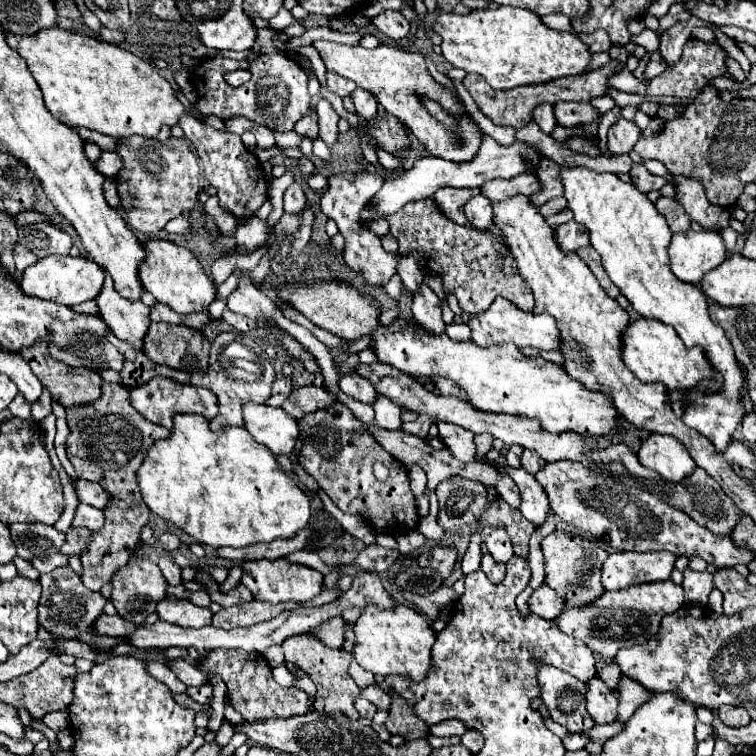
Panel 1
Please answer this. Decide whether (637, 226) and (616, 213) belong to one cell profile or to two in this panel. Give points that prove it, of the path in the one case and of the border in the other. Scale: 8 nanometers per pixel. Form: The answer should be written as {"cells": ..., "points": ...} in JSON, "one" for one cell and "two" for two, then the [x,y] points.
{"cells":"one","points":[[625,222]]}

